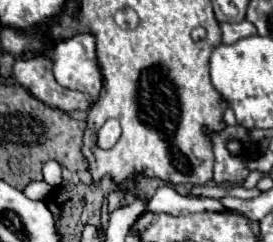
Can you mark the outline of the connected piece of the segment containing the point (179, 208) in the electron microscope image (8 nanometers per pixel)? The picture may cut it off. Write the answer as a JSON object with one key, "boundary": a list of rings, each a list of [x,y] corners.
{"boundary":[[[161,186],[147,202],[145,212],[165,212],[171,216],[187,216],[193,212],[223,212],[225,206],[219,198],[181,196],[171,186]]]}

